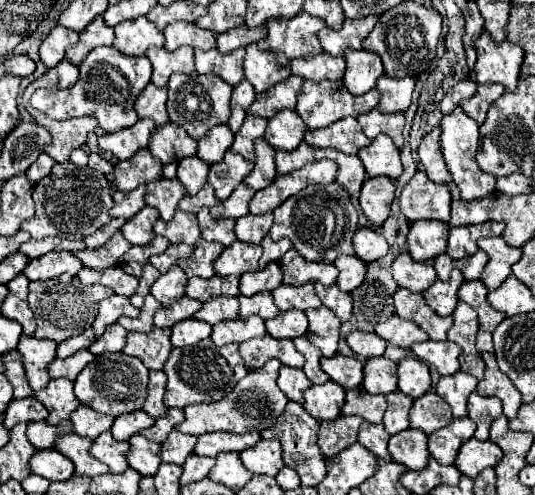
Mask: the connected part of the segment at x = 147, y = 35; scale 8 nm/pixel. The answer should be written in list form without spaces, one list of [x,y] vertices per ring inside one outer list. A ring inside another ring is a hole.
[[[144,16],[120,22],[114,30],[114,48],[126,56],[142,56],[150,46],[164,46],[164,34]]]

